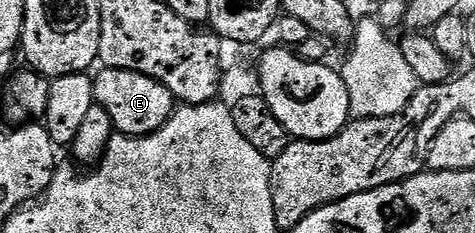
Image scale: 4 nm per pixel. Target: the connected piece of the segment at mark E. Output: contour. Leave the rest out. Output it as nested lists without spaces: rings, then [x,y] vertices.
[[[100,68],[98,72],[99,74],[94,74],[93,77],[95,82],[95,103],[105,107],[105,111],[109,111],[109,119],[113,119],[116,134],[124,137],[147,137],[159,130],[171,118],[171,114],[177,108],[175,96],[171,94],[169,87],[165,87],[157,79],[133,71],[121,71],[120,69]]]

